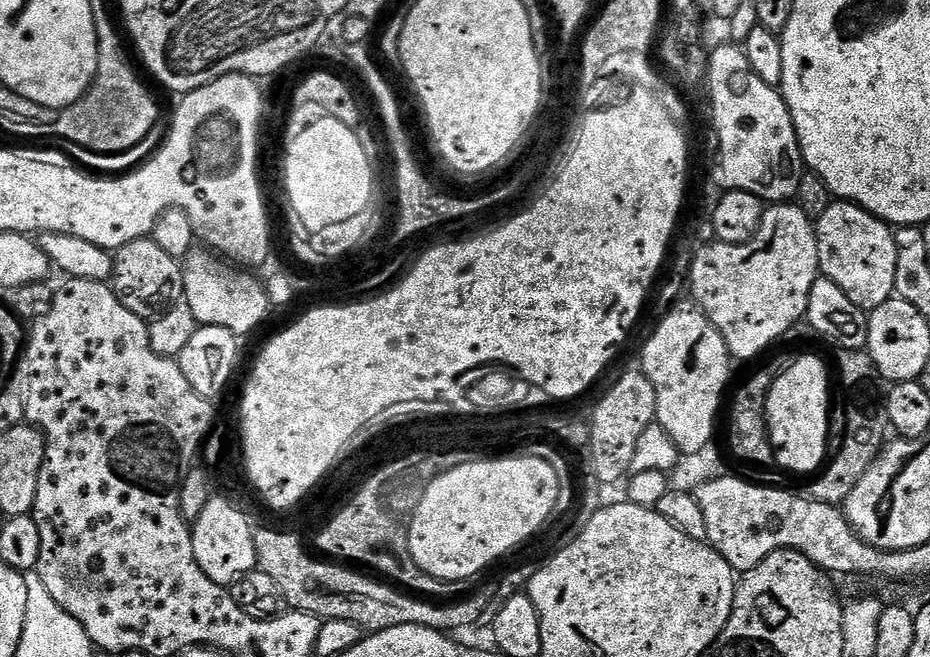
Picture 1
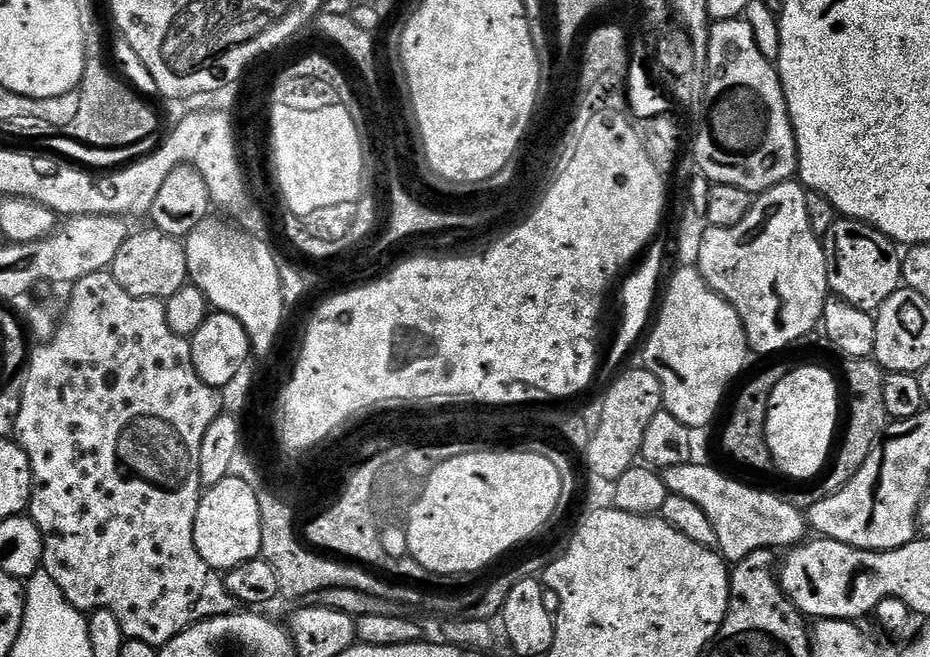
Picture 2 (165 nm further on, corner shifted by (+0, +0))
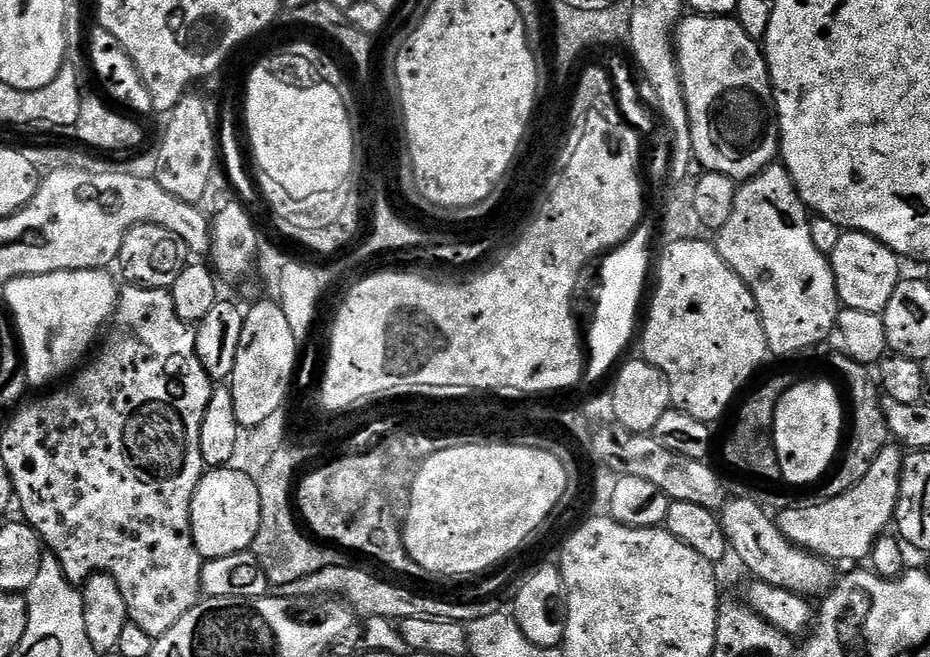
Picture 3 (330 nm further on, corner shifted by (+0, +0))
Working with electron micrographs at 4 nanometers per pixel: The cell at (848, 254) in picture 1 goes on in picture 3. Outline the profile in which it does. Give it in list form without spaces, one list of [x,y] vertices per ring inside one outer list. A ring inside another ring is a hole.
[[[841,231],[838,246],[834,246],[830,263],[836,283],[836,296],[841,305],[850,310],[883,313],[902,279],[901,257],[891,252],[883,242],[865,232]]]

